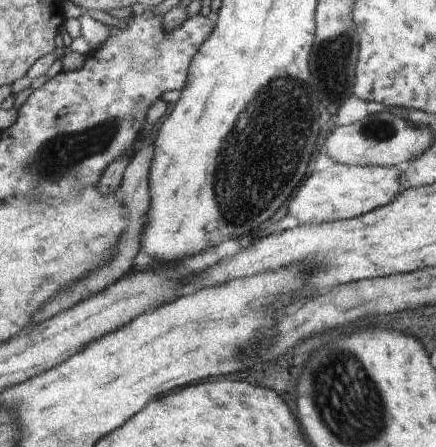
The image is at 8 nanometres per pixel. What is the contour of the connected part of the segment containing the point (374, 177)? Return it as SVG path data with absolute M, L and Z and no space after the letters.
M334 162L325 170L312 170L310 177L301 183L288 201L287 214L298 218L302 225L354 218L390 204L405 189L402 177L403 172L394 166L356 166Z

